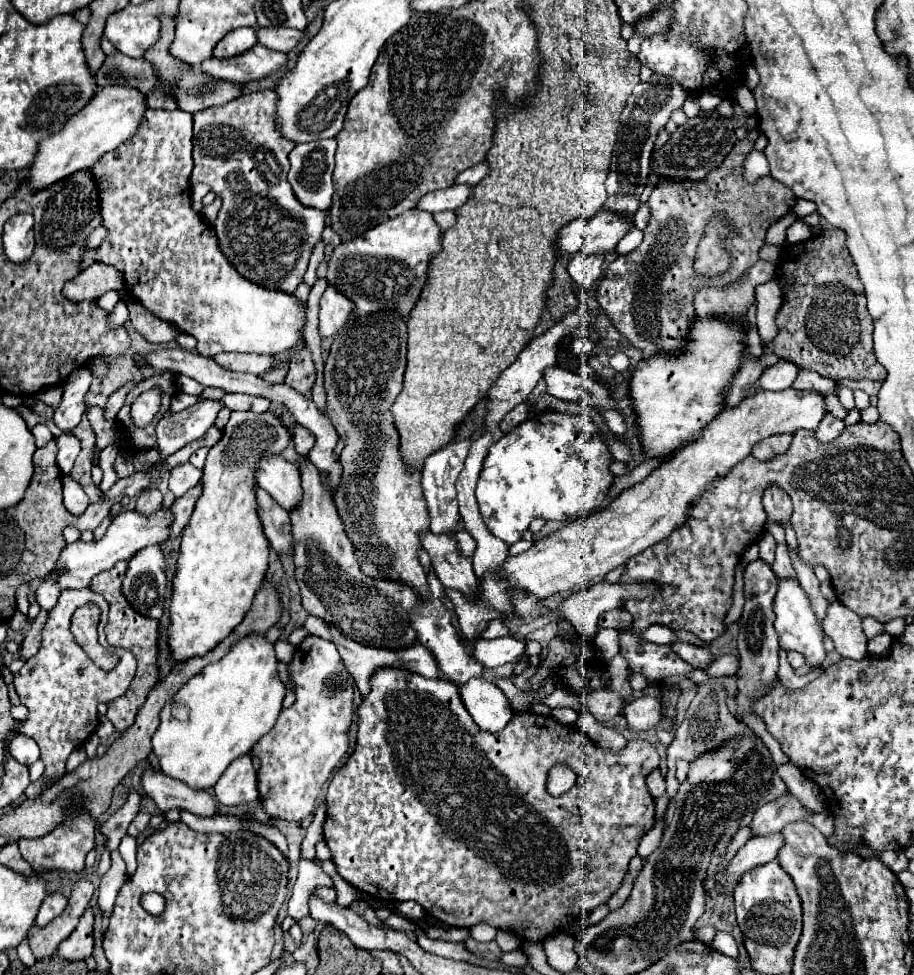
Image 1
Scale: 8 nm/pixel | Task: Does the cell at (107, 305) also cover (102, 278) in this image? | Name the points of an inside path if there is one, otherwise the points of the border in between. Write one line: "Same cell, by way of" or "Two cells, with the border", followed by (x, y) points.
Two cells, with the border (95, 301), (98, 300), (102, 295), (104, 295), (104, 293), (113, 290), (122, 293)

